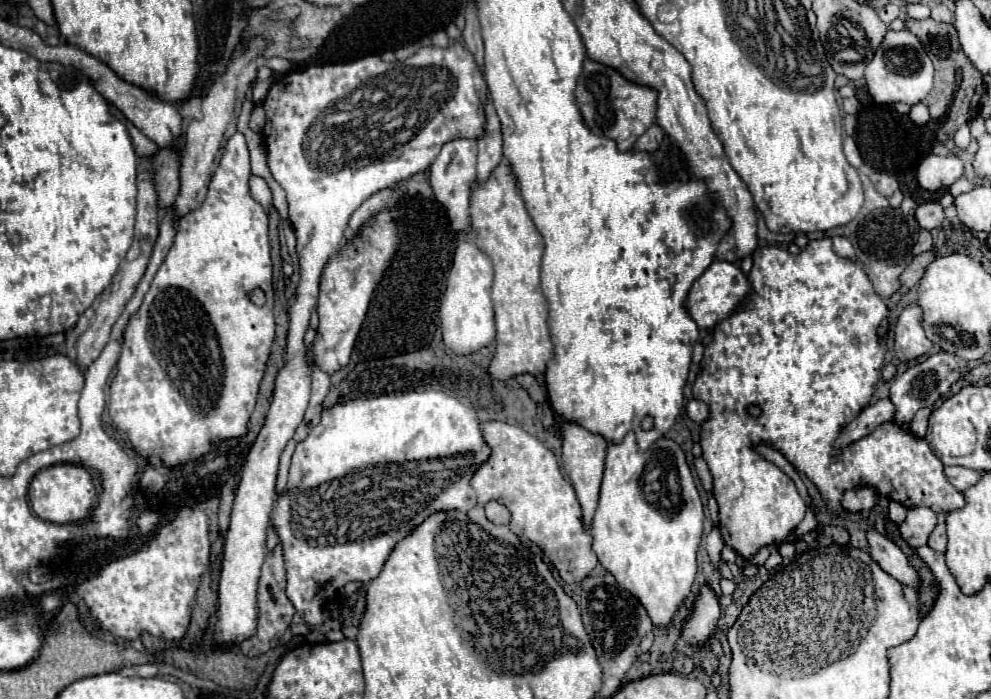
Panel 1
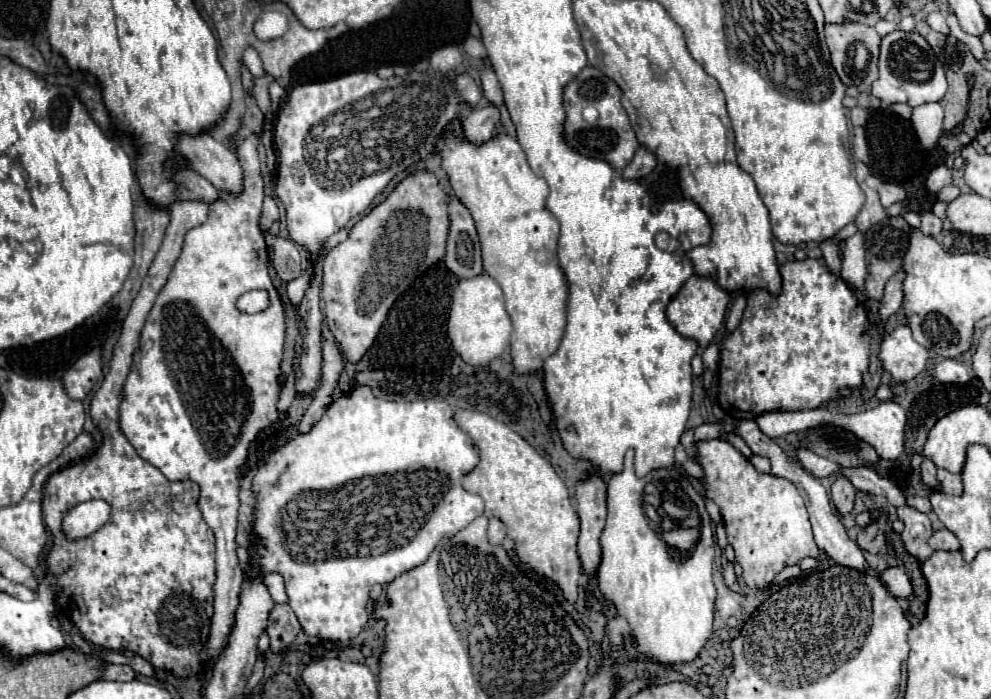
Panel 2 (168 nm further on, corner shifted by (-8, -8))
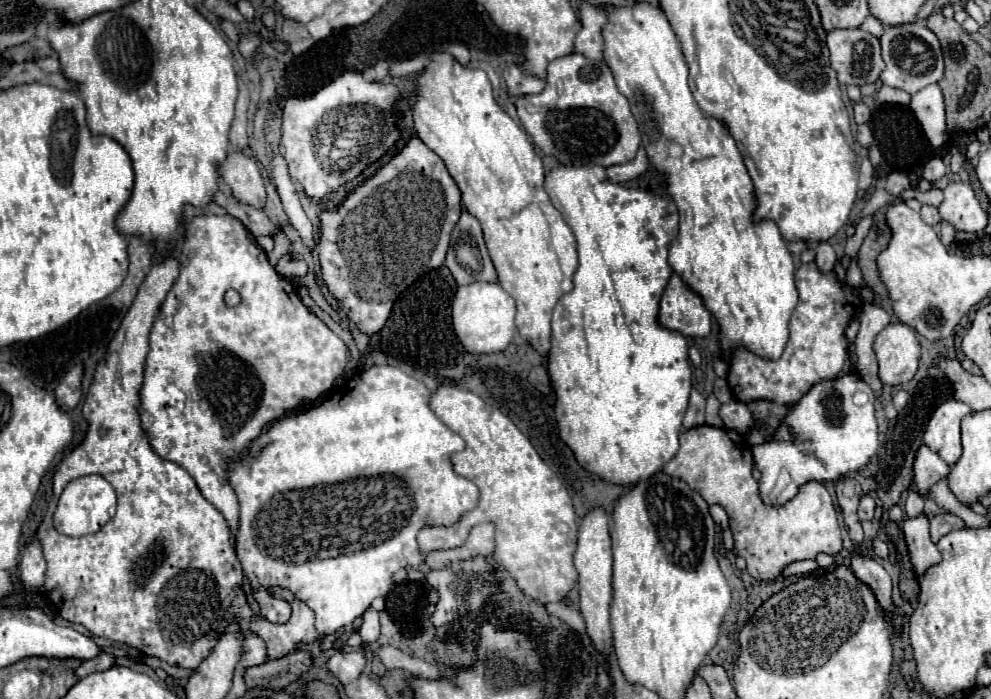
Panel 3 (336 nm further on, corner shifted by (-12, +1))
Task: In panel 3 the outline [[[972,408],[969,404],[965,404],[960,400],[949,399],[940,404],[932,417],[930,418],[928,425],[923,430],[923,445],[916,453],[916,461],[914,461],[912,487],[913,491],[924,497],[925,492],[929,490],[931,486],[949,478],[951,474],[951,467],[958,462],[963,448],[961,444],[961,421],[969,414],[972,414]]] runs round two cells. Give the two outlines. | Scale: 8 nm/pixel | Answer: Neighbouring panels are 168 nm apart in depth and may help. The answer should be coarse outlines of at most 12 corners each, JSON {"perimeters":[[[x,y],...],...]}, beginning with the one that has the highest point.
{"perimeters":[[[946,400],[923,430],[923,445],[950,467],[963,451],[969,404]],[[922,445],[914,461],[913,491],[924,497],[949,478],[951,467]]]}

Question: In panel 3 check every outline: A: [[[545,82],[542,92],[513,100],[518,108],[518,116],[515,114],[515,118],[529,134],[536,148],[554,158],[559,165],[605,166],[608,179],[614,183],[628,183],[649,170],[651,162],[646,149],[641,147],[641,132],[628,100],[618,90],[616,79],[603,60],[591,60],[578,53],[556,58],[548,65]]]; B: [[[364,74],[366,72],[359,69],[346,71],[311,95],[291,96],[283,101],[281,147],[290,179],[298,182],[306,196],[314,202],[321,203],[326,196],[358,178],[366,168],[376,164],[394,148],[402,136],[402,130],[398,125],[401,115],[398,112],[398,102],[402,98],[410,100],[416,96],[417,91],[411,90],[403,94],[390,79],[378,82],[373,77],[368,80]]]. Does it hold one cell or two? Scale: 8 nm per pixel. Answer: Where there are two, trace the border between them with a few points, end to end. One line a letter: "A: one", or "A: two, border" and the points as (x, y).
A: two, border (640, 146), (632, 159), (610, 165), (607, 168)
B: one

